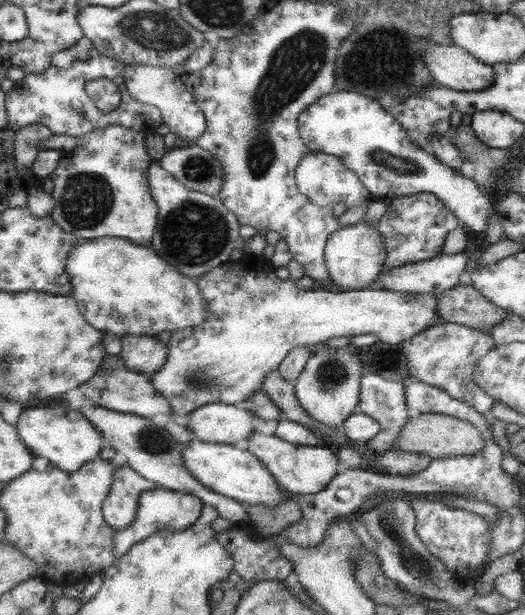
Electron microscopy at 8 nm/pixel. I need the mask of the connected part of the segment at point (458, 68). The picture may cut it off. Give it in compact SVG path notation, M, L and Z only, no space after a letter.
M424 44L424 64L434 78L436 86L444 86L456 92L482 92L494 86L494 68L474 60L460 46Z

